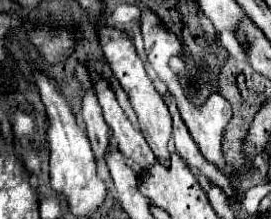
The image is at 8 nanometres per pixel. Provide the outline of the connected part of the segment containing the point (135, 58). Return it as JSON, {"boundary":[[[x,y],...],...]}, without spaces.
{"boundary":[[[101,28],[99,32],[99,38],[101,38],[101,46],[103,46],[103,52],[105,52],[105,58],[113,70],[113,74],[117,76],[117,80],[121,82],[123,90],[127,92],[129,100],[131,100],[131,106],[133,110],[137,112],[137,118],[139,118],[139,126],[141,126],[141,132],[147,140],[147,144],[151,146],[155,158],[163,164],[163,166],[169,166],[169,160],[171,160],[171,138],[173,138],[173,128],[171,128],[171,116],[169,116],[169,110],[163,102],[163,98],[157,94],[157,90],[153,88],[147,72],[145,72],[145,66],[143,66],[143,60],[139,58],[139,54],[135,52],[133,48],[133,42],[129,40],[129,36],[121,30],[115,30],[115,28]]]}

